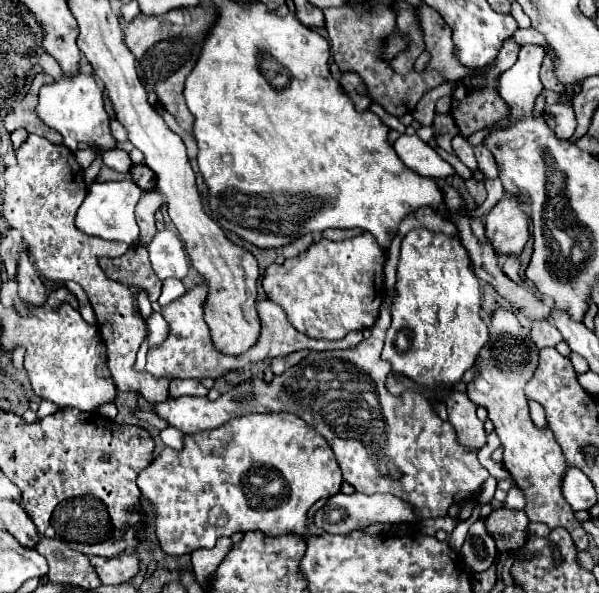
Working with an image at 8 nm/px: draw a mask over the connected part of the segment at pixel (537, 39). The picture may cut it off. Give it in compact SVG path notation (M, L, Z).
M516 29L516 33L512 35L512 39L522 47L522 45L528 45L528 43L534 43L534 45L546 45L544 43L544 37L536 31L536 29Z

